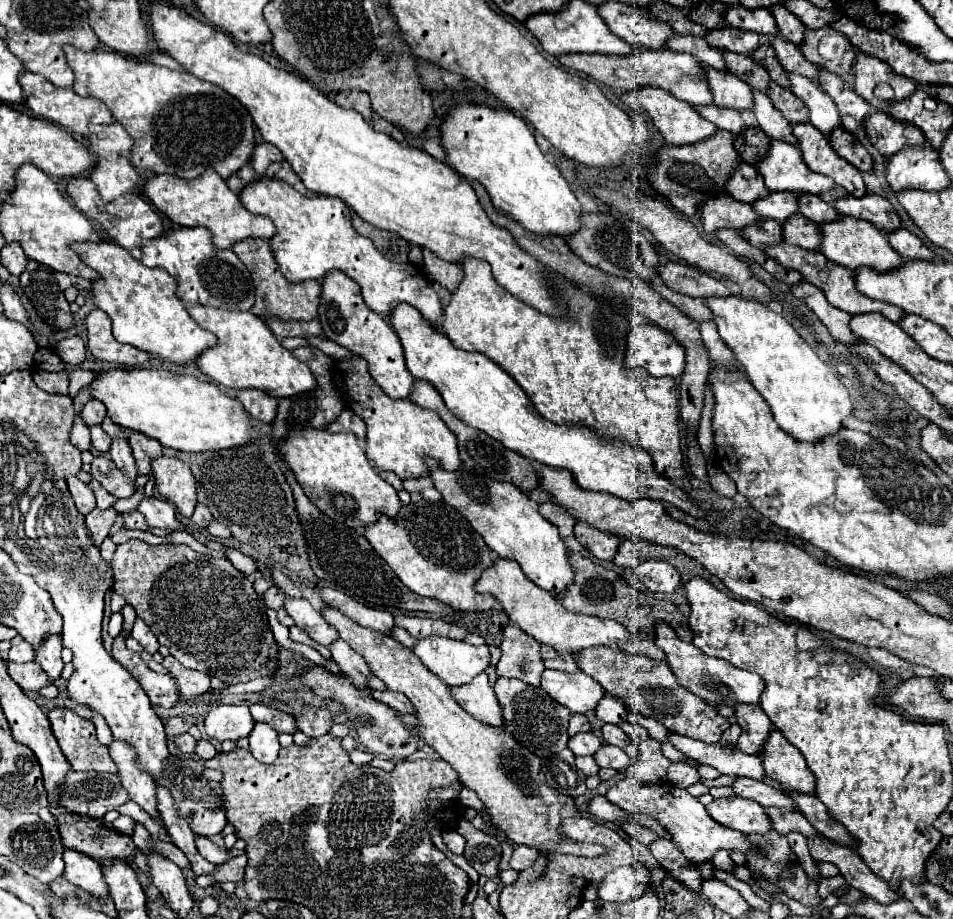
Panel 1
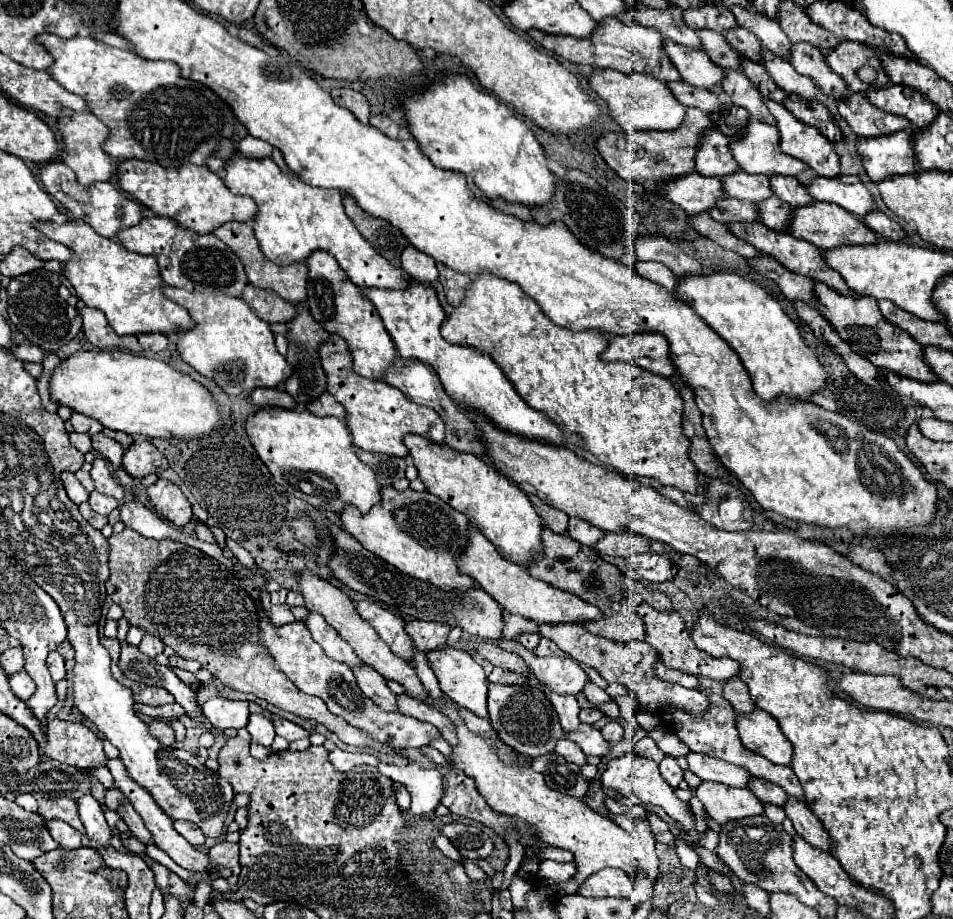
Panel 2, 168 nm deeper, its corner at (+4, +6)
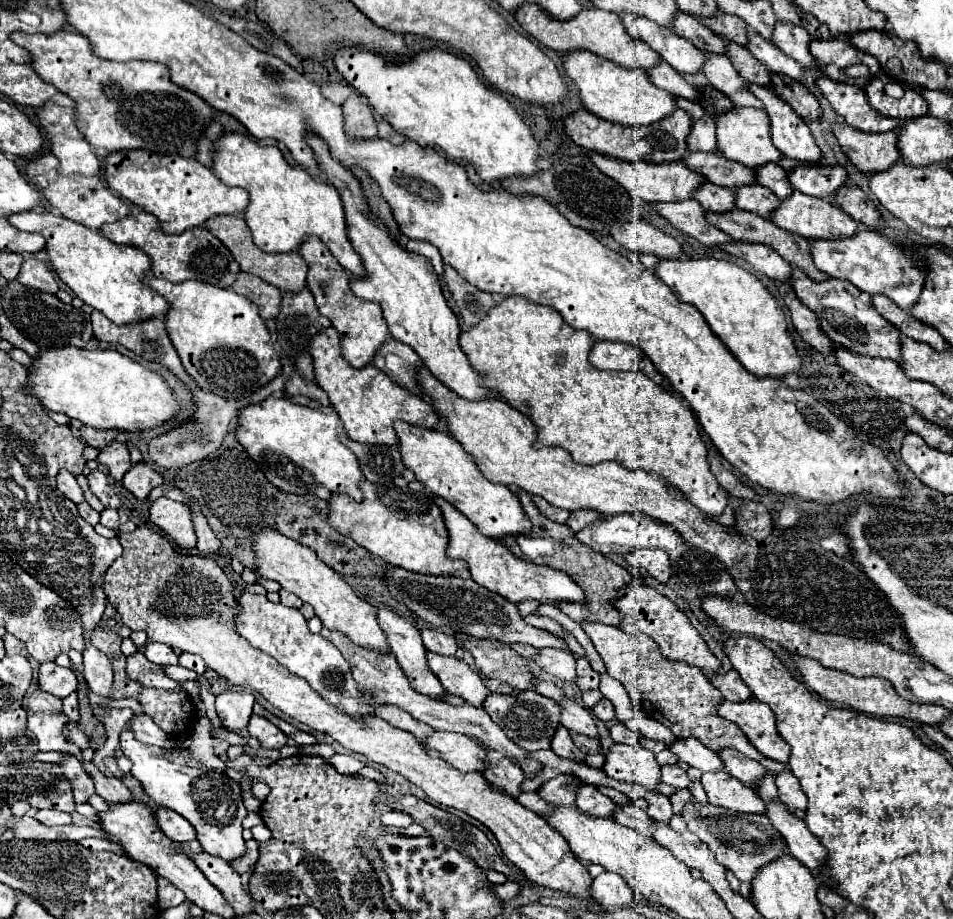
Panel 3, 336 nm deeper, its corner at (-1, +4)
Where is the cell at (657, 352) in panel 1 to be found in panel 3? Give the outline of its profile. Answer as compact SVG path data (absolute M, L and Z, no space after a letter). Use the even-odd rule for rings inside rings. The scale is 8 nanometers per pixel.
M595 341L589 361L601 371L639 371L655 383L663 383L663 375L655 369L641 347L617 341Z

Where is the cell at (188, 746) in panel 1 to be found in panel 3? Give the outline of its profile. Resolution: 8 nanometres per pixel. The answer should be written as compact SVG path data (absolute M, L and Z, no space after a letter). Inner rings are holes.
M133 715L129 729L137 737L137 741L145 745L157 745L163 749L171 749L175 745L175 741L169 735L165 735L161 729L157 729L157 725L147 715Z

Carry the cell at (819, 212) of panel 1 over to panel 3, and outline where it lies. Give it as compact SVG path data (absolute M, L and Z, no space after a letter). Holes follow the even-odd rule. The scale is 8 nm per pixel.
M777 163L759 165L755 169L755 181L769 187L779 199L785 199L785 197L789 197L789 193L793 193L793 187L789 185L785 169Z

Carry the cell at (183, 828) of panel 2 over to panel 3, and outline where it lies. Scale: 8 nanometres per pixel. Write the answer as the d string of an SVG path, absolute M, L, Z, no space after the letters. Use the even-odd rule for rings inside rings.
M159 807L157 809L157 819L159 819L161 831L169 839L173 839L177 843L185 843L185 841L193 841L195 839L195 829L191 827L191 823L187 819L183 819L181 815L177 815L175 811Z

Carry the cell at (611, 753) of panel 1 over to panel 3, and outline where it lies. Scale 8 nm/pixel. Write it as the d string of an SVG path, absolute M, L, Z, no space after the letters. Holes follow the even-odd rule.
M563 697L559 707L561 707L561 725L563 727L567 727L571 731L577 731L577 733L583 733L583 735L589 735L589 737L595 737L595 739L599 737L593 715L587 707L577 705L569 697Z

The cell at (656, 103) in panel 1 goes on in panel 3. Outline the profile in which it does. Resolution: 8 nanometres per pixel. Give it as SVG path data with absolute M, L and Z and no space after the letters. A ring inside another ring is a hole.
M575 49L563 55L563 67L579 91L579 99L587 111L621 125L649 125L667 117L675 109L675 97L663 89L653 87L641 69L625 69L609 59L593 55L585 49Z

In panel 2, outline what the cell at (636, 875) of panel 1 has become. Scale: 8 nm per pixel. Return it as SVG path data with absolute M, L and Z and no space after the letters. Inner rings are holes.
M602 869L584 881L578 893L584 897L628 897L632 879L622 869Z

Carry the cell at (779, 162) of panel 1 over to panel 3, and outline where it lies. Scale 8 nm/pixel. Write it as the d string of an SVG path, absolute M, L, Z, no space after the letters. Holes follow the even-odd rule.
M735 107L727 113L715 117L717 125L717 149L723 157L743 163L751 169L765 163L777 163L783 155L775 149L773 141L769 141L769 119L765 117L763 109L755 107Z

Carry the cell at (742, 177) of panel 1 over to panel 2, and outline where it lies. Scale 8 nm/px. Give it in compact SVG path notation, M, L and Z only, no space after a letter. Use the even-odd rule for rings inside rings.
M712 131L696 153L696 171L708 177L724 177L738 171L738 163L730 151L730 139L720 131Z

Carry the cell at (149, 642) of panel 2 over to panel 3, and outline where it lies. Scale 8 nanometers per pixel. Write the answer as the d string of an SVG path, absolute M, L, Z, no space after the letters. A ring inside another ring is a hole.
M149 643L145 649L145 657L157 665L179 665L179 657L169 645L163 643Z

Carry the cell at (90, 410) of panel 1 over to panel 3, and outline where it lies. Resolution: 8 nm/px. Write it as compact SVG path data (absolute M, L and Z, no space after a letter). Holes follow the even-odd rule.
M81 427L81 437L87 441L87 445L95 447L95 449L103 449L107 445L111 445L117 439L119 431L117 429L93 429L93 427Z

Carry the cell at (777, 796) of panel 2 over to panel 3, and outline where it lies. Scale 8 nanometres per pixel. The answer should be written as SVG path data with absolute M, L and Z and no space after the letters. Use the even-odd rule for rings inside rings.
M721 749L721 751L717 751L717 755L721 757L727 773L733 775L733 777L737 777L745 785L759 783L765 777L765 773L767 773L765 767L761 767L757 761L745 757L737 749Z

